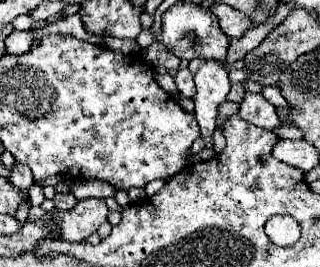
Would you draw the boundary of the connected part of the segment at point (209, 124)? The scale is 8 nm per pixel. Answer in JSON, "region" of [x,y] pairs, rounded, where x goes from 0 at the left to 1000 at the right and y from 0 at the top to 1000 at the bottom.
{"region":[[[641,228],[609,273],[616,348],[609,378],[609,438],[628,476],[628,513],[647,558],[666,558],[666,491],[672,491],[672,431],[678,401],[703,378],[722,303],[716,273],[691,228]]]}

